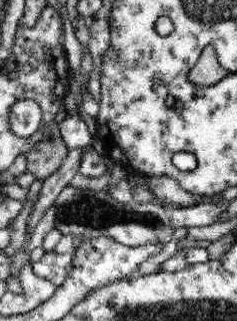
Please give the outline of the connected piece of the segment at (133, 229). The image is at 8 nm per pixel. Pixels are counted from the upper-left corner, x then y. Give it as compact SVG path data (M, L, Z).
M66 184L55 203L52 203L52 206L42 216L29 243L25 244L24 250L29 253L30 258L30 252L43 244L45 236L52 229L58 229L62 236L71 235L73 238L88 239L106 236L132 247L153 243L162 243L164 247L172 240L174 234L174 226L172 226L169 215L161 205L153 203L140 205L133 201L118 203L104 190L79 189Z

